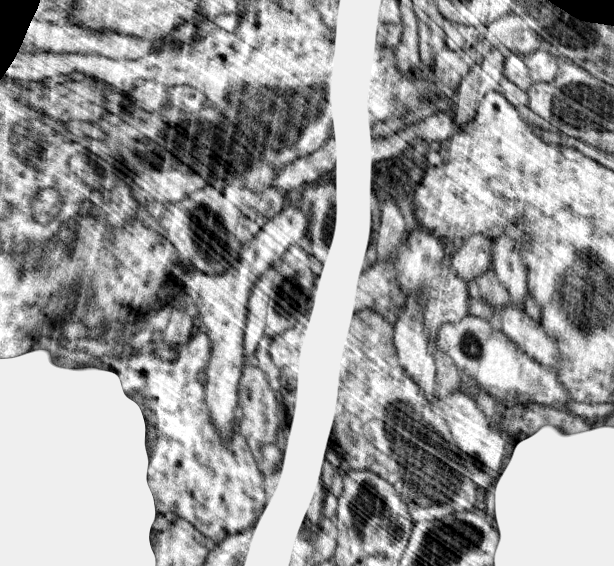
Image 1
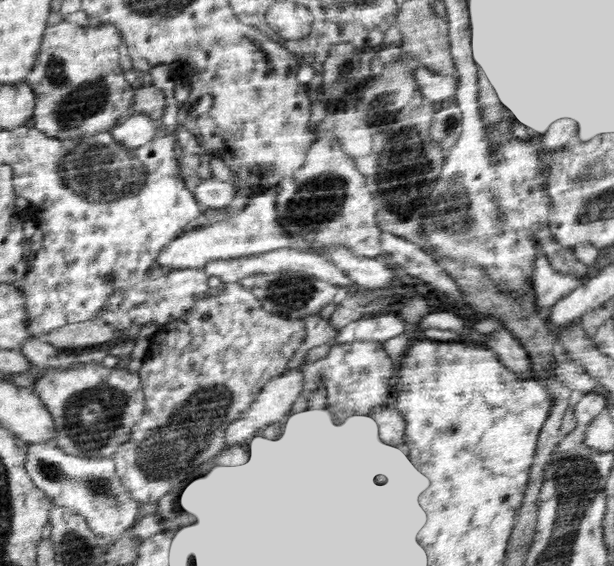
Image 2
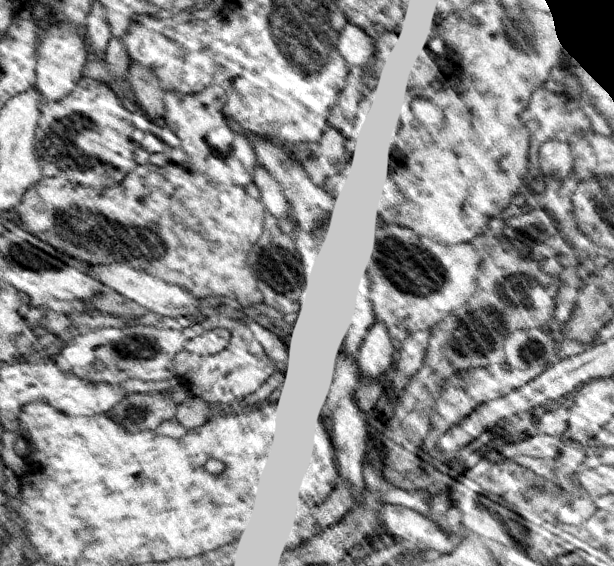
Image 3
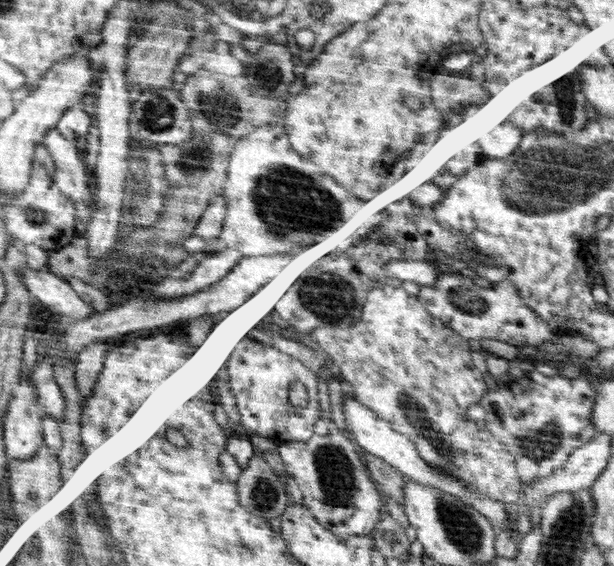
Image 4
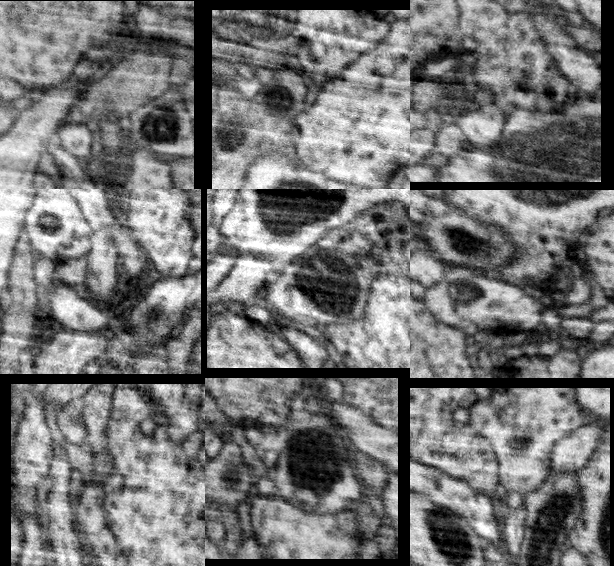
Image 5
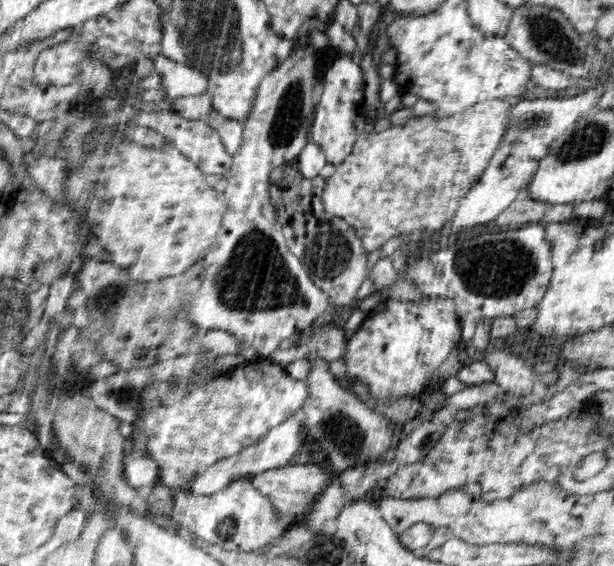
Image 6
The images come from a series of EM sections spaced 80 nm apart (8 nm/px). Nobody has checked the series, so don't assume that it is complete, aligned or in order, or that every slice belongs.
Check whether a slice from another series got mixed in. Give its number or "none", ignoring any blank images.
none

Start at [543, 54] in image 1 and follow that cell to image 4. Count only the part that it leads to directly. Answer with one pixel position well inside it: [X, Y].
[26, 431]

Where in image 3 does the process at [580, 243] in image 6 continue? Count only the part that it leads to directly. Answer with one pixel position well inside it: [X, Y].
[24, 380]

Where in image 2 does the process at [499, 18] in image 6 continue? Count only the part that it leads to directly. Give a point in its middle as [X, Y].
[90, 488]

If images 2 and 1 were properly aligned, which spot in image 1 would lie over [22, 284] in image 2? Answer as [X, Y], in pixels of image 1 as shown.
[211, 546]

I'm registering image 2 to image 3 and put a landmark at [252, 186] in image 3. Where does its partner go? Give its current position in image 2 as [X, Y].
[205, 282]

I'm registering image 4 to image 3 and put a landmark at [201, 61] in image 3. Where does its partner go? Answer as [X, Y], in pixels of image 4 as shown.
[549, 291]

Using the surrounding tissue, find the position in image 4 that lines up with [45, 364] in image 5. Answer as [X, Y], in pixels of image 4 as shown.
[44, 353]

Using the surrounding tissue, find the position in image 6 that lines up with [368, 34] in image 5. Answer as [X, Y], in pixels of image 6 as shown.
[36, 191]

